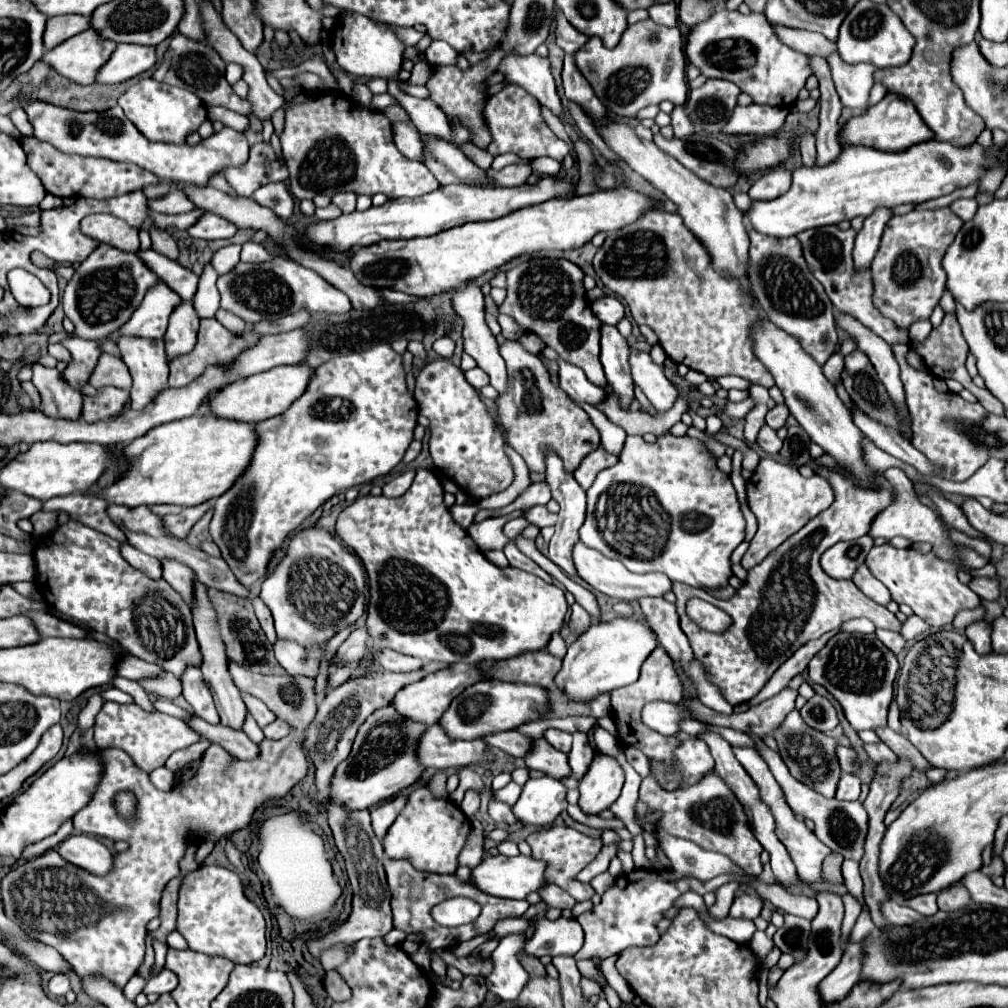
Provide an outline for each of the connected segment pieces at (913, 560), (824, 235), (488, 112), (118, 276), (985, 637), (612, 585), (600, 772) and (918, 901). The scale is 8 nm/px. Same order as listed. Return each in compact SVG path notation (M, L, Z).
M889 543L873 547L867 555L867 565L873 575L891 591L891 597L897 603L909 605L915 615L927 621L931 627L949 625L955 615L963 609L975 609L981 605L979 595L975 595L967 585L957 579L957 565L941 561L935 553L919 553L913 549L895 549Z
M835 225L829 227L819 227L819 229L809 229L803 231L801 235L797 235L797 239L801 241L803 247L803 257L809 265L809 271L813 273L813 277L825 287L827 297L831 299L831 303L835 305L837 311L847 313L851 317L855 317L857 321L861 321L867 329L871 329L875 335L879 335L881 339L887 341L887 327L897 327L891 319L883 317L873 301L873 283L871 283L871 271L863 271L857 273L853 269L853 259L851 259L851 251L853 251L853 239L855 239L855 231L847 229L841 231Z
M507 83L499 93L491 95L483 107L483 119L491 133L491 143L485 151L489 151L493 157L503 155L503 153L515 153L521 159L531 161L531 159L547 155L547 157L553 157L559 163L563 163L565 155L569 153L569 145L565 141L561 141L543 121L537 99L533 99L519 85Z
M99 245L75 271L63 293L63 311L73 321L73 337L103 339L129 321L139 307L147 289L157 283L157 277L137 253L125 253L111 245Z
M977 621L977 623L971 623L965 631L967 639L973 643L973 649L981 655L987 655L987 653L993 653L991 649L991 625L985 623L985 621Z
M577 541L575 547L573 547L573 561L575 561L575 569L577 569L577 573L583 581L587 581L593 589L597 589L597 591L601 591L609 597L615 597L619 601L635 601L635 599L641 599L641 597L661 597L663 593L667 593L671 589L671 581L669 581L667 575L661 575L661 573L645 573L645 575L631 573L621 561L609 559L595 549L585 547L585 543L581 543L581 541Z
M609 755L593 757L593 763L579 783L579 807L585 815L599 815L609 809L623 787L623 769Z
M929 893L929 895L917 895L915 899L907 899L905 905L907 907L913 907L917 913L921 915L933 915L937 911L937 903L935 903L935 893Z

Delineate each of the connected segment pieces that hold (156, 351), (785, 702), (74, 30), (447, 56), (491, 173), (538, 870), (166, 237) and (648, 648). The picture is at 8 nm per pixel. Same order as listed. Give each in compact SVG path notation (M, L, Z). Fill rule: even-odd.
M121 337L117 345L121 349L123 363L133 377L131 409L145 409L145 405L169 387L165 343L161 339Z
M787 687L773 699L763 701L761 705L747 709L745 713L733 713L733 715L713 713L697 699L697 703L695 701L691 703L691 715L697 719L703 719L705 723L711 723L717 727L729 727L741 733L753 733L755 737L763 739L765 735L773 735L775 729L783 723L785 715L795 709L795 697L797 697L797 691Z
M57 15L51 17L47 21L47 29L45 29L45 47L53 49L59 43L67 41L69 37L85 31L91 27L91 17L83 17L83 15Z
M431 41L431 47L425 51L425 59L431 65L457 65L459 53L445 41Z
M523 163L523 165L507 165L499 171L489 169L487 177L491 179L493 187L517 187L523 185L527 181L527 177L531 175L531 165Z
M485 857L471 873L471 881L485 893L507 899L525 899L529 893L539 891L545 879L547 863L533 857Z
M153 227L151 229L151 241L153 241L153 247L157 253L169 257L169 259L177 259L179 257L179 249L174 238L166 231Z
M617 617L613 621L593 623L573 645L567 647L563 667L555 677L559 689L579 701L589 701L601 693L609 693L617 687L631 685L639 679L643 661L657 647L655 633L645 621L631 617Z

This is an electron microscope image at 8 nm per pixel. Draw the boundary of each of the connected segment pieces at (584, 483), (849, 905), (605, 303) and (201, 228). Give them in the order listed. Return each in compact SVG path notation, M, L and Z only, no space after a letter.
M599 445L595 451L591 451L591 453L579 463L579 467L577 467L577 471L573 471L573 475L575 475L577 483L579 483L583 489L589 489L591 483L595 481L597 473L603 471L603 469L607 469L609 465L615 465L615 463L617 463L617 457L611 455L611 453L607 453L607 451L603 449L603 445Z
M849 893L843 897L843 903L845 903L845 917L843 917L843 925L841 925L841 941L845 945L845 943L849 943L853 925L861 913L861 905Z
M609 295L591 301L591 309L605 325L617 325L625 315L625 307L619 303L619 299Z
M205 211L191 227L189 235L195 239L227 239L237 233L237 227L227 219Z

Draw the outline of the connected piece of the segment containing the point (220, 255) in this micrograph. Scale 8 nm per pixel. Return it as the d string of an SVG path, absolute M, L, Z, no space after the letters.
M227 245L227 247L221 247L213 259L211 259L211 265L217 267L217 273L223 275L223 273L229 273L237 263L239 263L239 251L241 251L241 245Z

